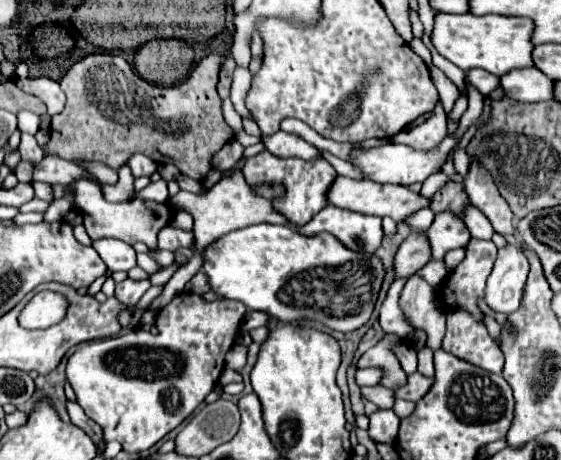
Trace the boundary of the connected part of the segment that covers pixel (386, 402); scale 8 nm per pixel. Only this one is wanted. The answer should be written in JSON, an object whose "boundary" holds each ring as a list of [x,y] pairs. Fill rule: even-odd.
{"boundary":[[[378,384],[376,386],[362,386],[362,396],[380,408],[392,408],[392,404],[394,404],[392,390],[378,386]]]}

